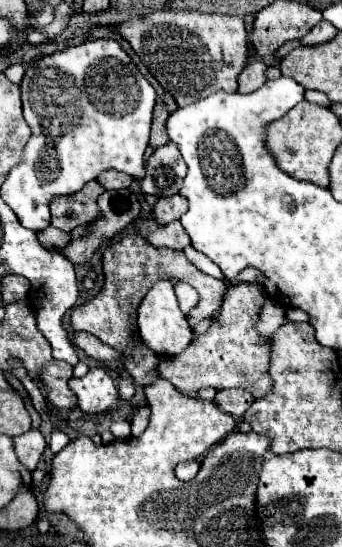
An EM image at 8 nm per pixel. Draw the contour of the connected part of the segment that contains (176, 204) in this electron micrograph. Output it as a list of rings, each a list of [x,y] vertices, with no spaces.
[[[182,195],[160,197],[152,207],[152,217],[158,225],[168,225],[170,221],[180,219],[188,211],[188,201]]]

